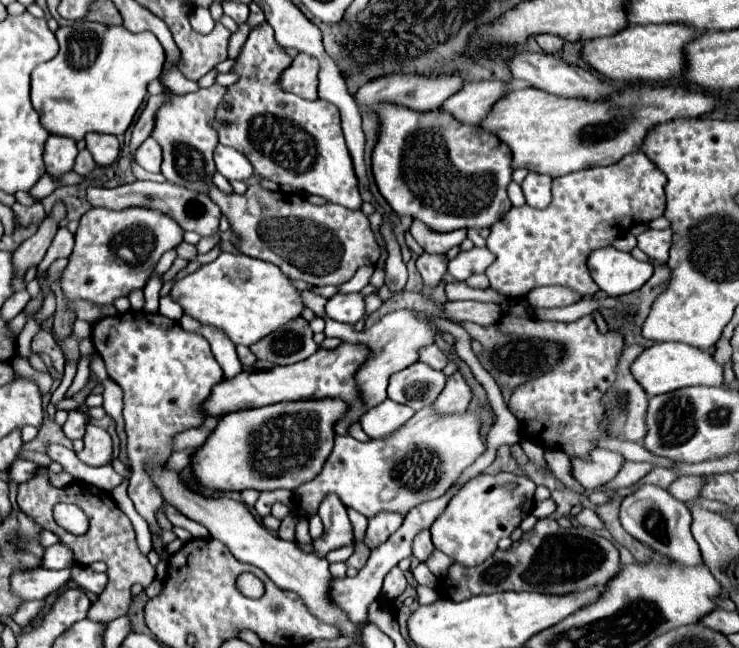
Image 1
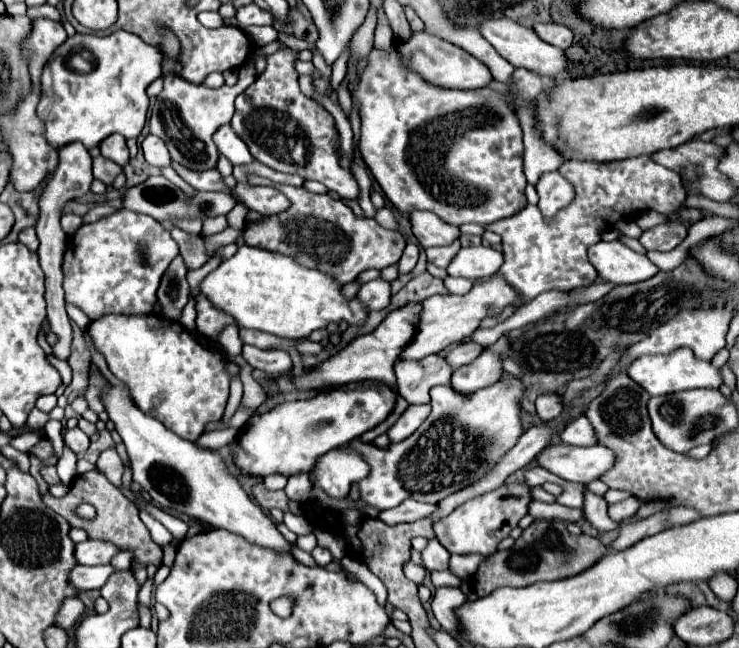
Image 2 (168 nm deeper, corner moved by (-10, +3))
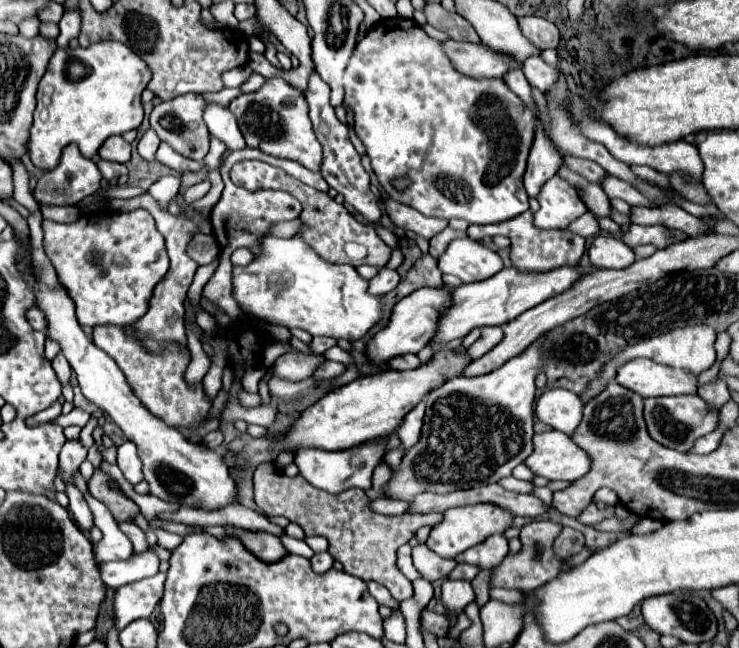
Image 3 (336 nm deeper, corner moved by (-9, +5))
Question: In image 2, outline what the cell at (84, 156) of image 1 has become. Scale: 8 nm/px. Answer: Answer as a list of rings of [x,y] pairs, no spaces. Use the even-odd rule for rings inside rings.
[[[102,155],[94,159],[94,179],[100,179],[102,183],[112,185],[112,181],[114,181],[120,173],[122,173],[122,167],[116,165],[116,163],[112,163],[110,159],[106,159],[106,157],[102,157]]]

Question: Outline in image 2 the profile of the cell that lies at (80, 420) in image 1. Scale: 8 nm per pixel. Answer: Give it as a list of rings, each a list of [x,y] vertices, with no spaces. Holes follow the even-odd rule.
[[[76,427],[76,429],[66,429],[66,433],[64,433],[64,445],[66,445],[70,451],[74,451],[76,455],[80,455],[80,453],[84,453],[84,451],[88,449],[90,439],[88,439],[88,435],[86,435],[84,431],[80,431],[78,427]]]

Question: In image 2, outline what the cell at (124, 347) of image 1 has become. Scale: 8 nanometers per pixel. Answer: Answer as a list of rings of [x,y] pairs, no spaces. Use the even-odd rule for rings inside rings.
[[[102,315],[88,325],[94,349],[100,351],[108,363],[108,369],[128,385],[134,403],[148,415],[162,421],[170,431],[182,439],[196,441],[204,427],[212,421],[220,421],[228,401],[230,377],[224,369],[226,359],[212,349],[202,347],[178,321],[164,319],[160,315]]]

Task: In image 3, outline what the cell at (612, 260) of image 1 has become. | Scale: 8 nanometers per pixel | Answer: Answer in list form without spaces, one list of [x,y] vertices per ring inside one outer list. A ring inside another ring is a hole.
[[[611,235],[595,237],[587,249],[591,265],[599,269],[625,269],[635,263],[633,251],[621,241]]]

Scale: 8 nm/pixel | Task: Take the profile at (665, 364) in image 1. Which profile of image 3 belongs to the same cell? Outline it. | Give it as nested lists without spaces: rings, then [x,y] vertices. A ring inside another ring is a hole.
[[[645,357],[625,363],[625,367],[617,371],[615,381],[643,397],[697,393],[697,375],[689,373],[687,369],[655,363],[653,359]]]

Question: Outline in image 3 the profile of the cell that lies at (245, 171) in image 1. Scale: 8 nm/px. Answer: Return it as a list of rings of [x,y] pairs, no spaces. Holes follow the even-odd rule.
[[[209,103],[203,119],[205,119],[209,133],[213,137],[217,137],[219,141],[223,141],[229,151],[241,151],[247,147],[239,127],[237,127],[235,115],[227,107],[223,107],[219,103]]]

